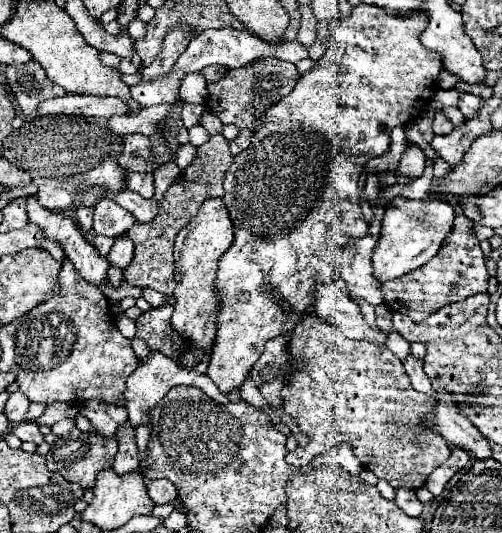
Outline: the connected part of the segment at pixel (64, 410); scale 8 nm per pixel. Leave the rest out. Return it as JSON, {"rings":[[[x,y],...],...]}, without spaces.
{"rings":[[[51,404],[47,406],[45,414],[37,420],[39,426],[53,426],[55,422],[63,420],[63,418],[73,418],[77,412],[77,406],[67,406],[67,404]]]}

